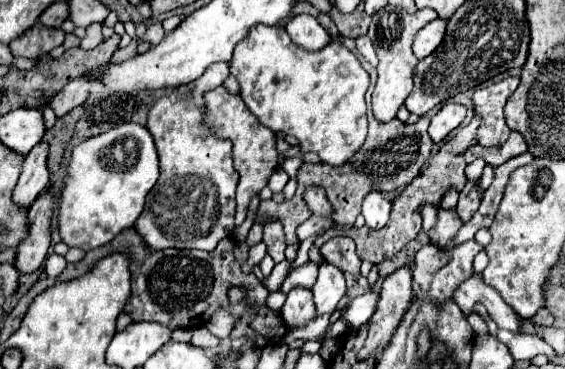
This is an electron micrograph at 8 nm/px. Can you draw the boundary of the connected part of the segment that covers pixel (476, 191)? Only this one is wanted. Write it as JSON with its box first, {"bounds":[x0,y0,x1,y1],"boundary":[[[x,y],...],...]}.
{"bounds":[457,180,483,222],"boundary":[[[479,180],[467,182],[467,186],[461,190],[461,198],[459,198],[457,210],[459,210],[459,216],[463,218],[463,222],[467,222],[475,214],[475,210],[479,208],[481,196],[483,196],[483,190],[479,188]]]}

